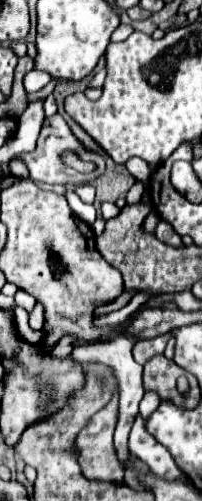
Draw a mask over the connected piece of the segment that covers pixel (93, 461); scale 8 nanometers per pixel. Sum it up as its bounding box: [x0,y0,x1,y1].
[77,394,123,482]

